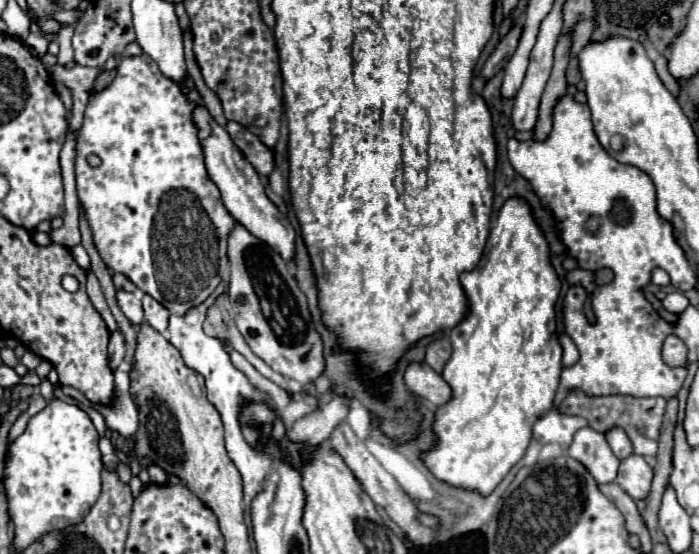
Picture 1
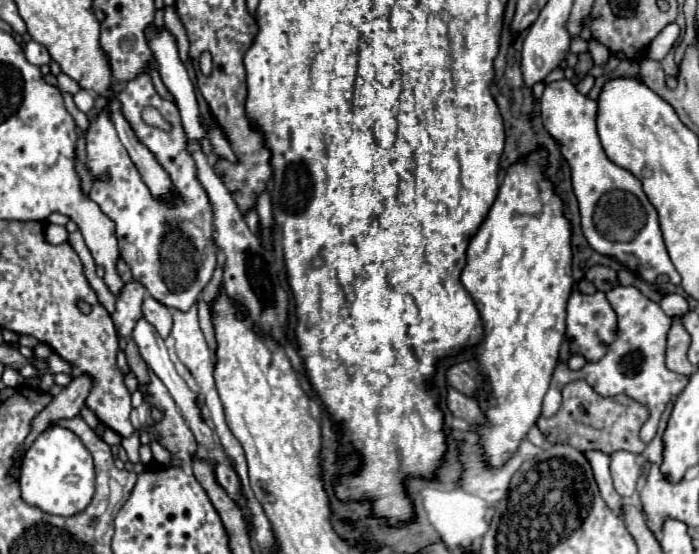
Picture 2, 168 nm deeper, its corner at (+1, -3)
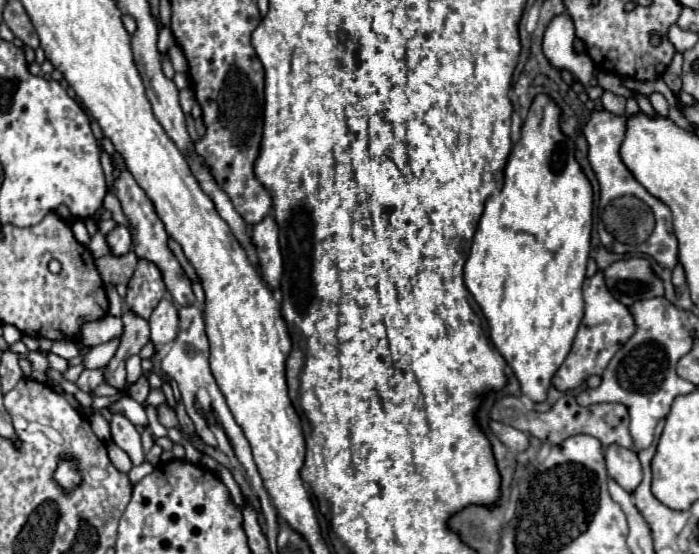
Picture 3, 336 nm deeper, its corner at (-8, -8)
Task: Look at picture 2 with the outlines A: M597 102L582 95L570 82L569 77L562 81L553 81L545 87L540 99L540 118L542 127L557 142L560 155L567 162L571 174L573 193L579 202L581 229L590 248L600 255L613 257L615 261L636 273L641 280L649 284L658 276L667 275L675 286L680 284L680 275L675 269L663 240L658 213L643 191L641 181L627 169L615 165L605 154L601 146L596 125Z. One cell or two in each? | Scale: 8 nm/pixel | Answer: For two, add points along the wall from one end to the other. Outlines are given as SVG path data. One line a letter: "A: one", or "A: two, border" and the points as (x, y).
A: one

